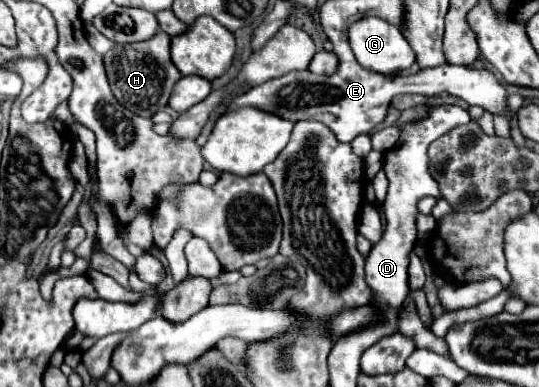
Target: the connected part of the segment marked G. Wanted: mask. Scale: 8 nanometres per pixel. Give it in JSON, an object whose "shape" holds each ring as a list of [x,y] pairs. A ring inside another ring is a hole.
{"shape":[[[368,16],[368,18],[354,22],[348,28],[348,42],[350,42],[350,48],[352,48],[358,64],[370,72],[398,74],[402,70],[408,70],[416,62],[416,54],[410,48],[410,44],[406,42],[406,38],[402,36],[402,32],[398,30],[398,26],[392,26],[382,18]]]}

